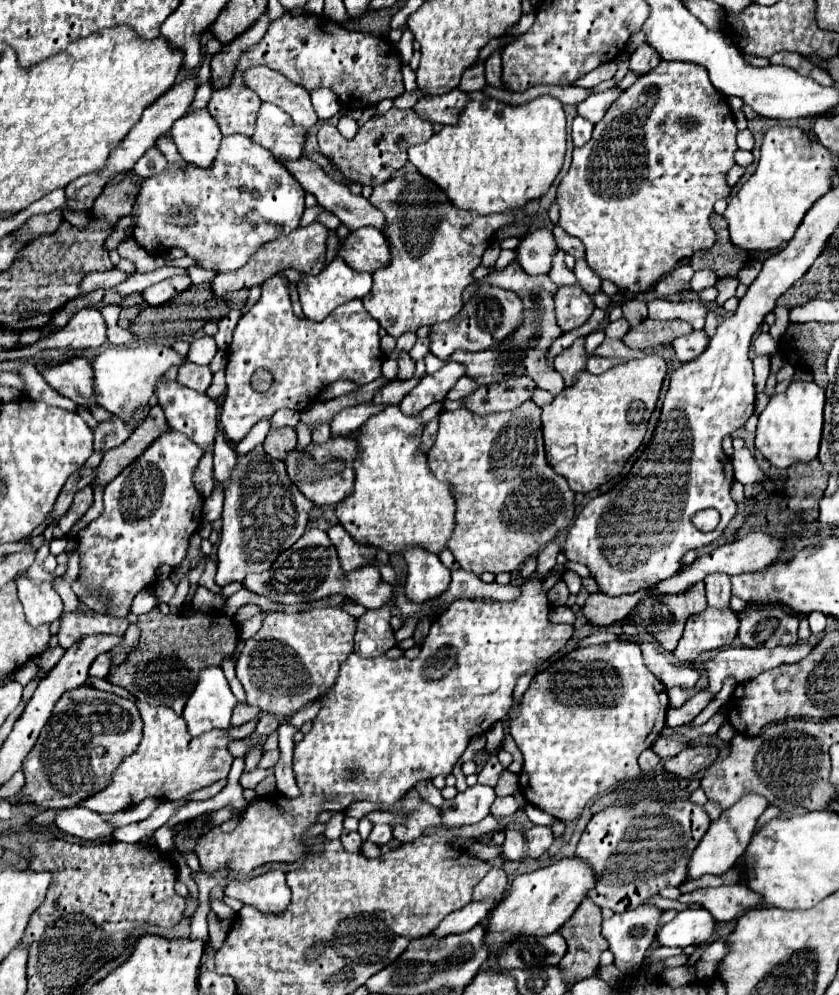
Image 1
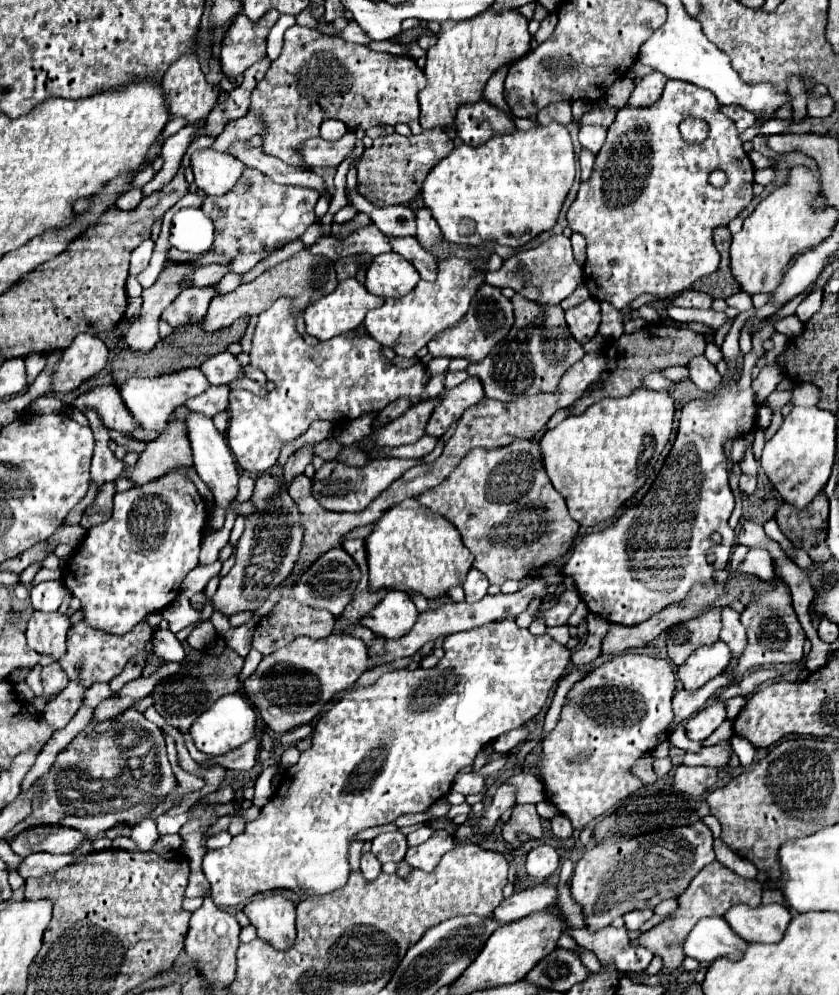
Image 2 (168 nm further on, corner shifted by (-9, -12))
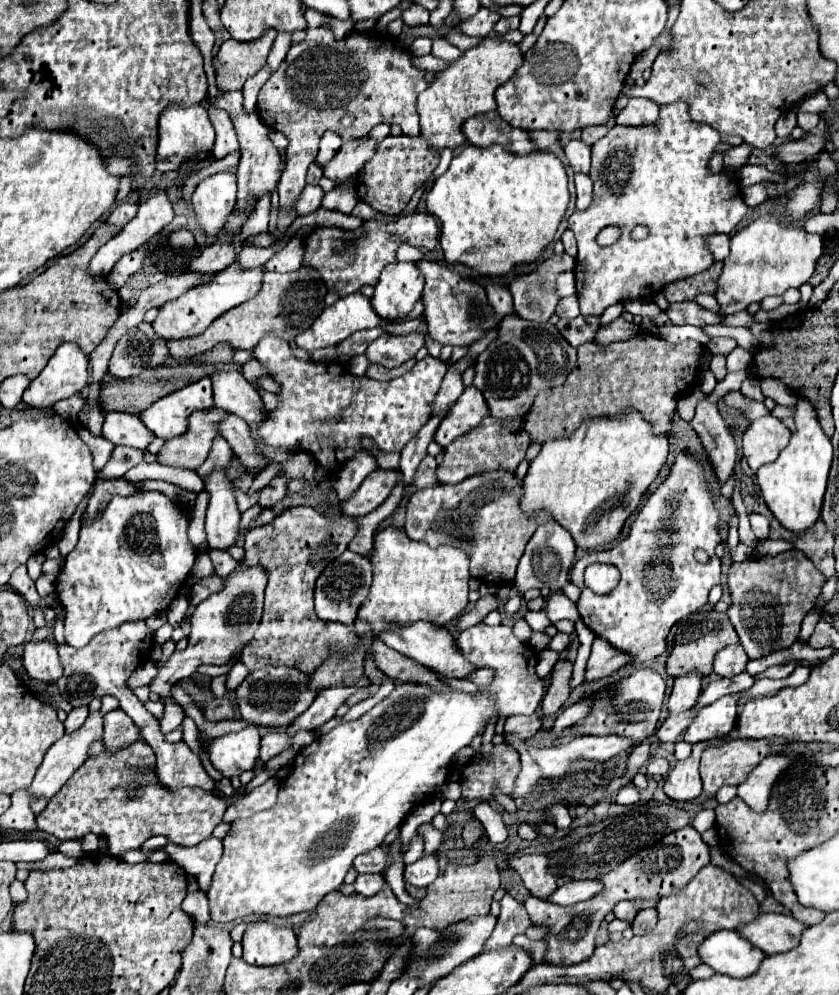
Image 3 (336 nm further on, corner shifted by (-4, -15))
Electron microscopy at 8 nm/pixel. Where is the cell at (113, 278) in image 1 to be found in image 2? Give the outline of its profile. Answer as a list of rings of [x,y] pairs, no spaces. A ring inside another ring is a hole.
[[[210,264],[202,266],[192,274],[192,286],[214,286],[230,272],[228,264]]]

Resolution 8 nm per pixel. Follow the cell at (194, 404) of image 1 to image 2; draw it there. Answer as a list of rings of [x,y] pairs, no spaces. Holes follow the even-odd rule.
[[[190,412],[188,416],[188,438],[192,444],[192,452],[194,452],[194,468],[198,472],[198,476],[202,478],[202,482],[212,490],[214,494],[214,502],[220,508],[228,508],[230,502],[236,498],[238,494],[238,468],[236,468],[236,460],[226,444],[226,438],[214,428],[212,420],[208,416],[202,414],[194,414]]]

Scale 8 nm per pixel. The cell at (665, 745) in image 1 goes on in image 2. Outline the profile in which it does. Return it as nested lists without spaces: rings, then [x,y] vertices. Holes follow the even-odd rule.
[[[724,740],[724,742],[718,742],[716,746],[702,748],[696,754],[684,754],[684,764],[710,766],[710,768],[724,770],[726,764],[730,762],[730,756],[732,756],[732,746],[728,740]]]

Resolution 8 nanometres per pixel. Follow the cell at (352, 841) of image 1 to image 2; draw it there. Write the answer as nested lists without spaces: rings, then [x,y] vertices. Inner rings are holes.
[[[370,852],[362,856],[362,860],[360,860],[360,868],[362,868],[362,876],[364,876],[368,882],[376,880],[378,874],[382,872],[382,866],[378,864],[378,860],[374,860],[374,856],[370,856]]]

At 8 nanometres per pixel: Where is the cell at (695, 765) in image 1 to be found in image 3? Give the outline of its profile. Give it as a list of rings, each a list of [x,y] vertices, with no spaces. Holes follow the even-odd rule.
[[[699,759],[677,761],[669,771],[663,791],[673,801],[691,801],[701,795],[701,777],[699,777]]]

